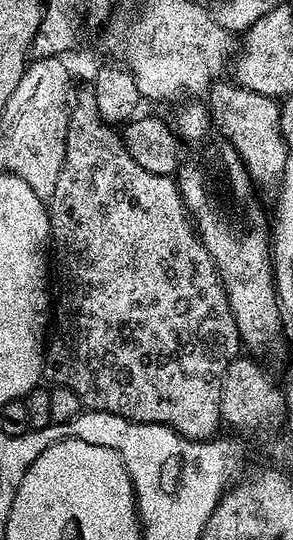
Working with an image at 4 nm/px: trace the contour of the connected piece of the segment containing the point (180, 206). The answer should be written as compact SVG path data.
M92 87L76 89L75 99L69 110L69 129L65 139L65 161L59 170L55 192L47 201L49 209L49 230L51 233L51 256L55 261L55 276L61 279L61 293L55 296L55 328L57 333L47 344L45 354L44 379L50 385L75 390L79 394L82 405L95 412L119 414L128 420L144 424L168 424L189 440L208 440L218 435L217 427L223 421L219 410L219 386L223 374L231 361L236 360L242 351L241 335L235 326L235 314L231 314L231 306L227 302L225 288L213 264L211 254L197 237L194 221L185 206L181 189L173 176L151 174L151 170L143 170L131 158L125 148L122 133L112 124L107 124L99 114L99 102L95 98Z

